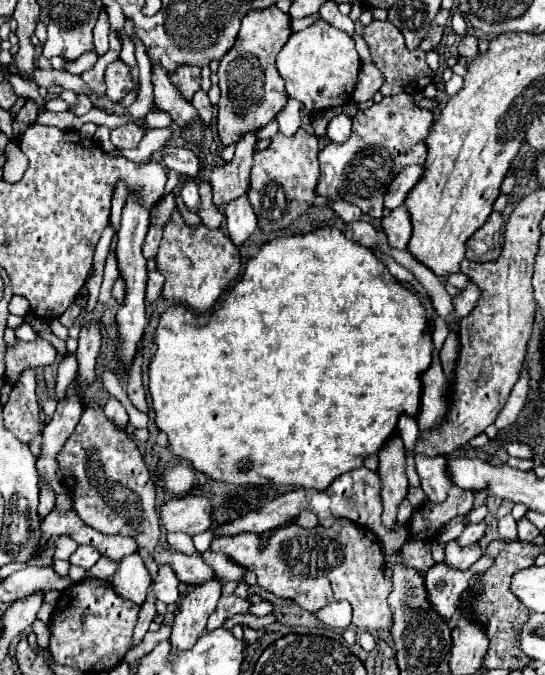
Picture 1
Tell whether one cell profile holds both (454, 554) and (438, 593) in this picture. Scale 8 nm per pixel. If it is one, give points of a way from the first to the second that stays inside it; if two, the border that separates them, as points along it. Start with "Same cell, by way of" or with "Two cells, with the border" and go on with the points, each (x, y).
Two cells, with the border (444, 562), (449, 567), (465, 570), (470, 569), (471, 565), (474, 565), (483, 556)

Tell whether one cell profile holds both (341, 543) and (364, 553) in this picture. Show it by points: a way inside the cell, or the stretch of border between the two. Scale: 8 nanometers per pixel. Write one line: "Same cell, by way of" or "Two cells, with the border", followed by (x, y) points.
Same cell, by way of (353, 541)

